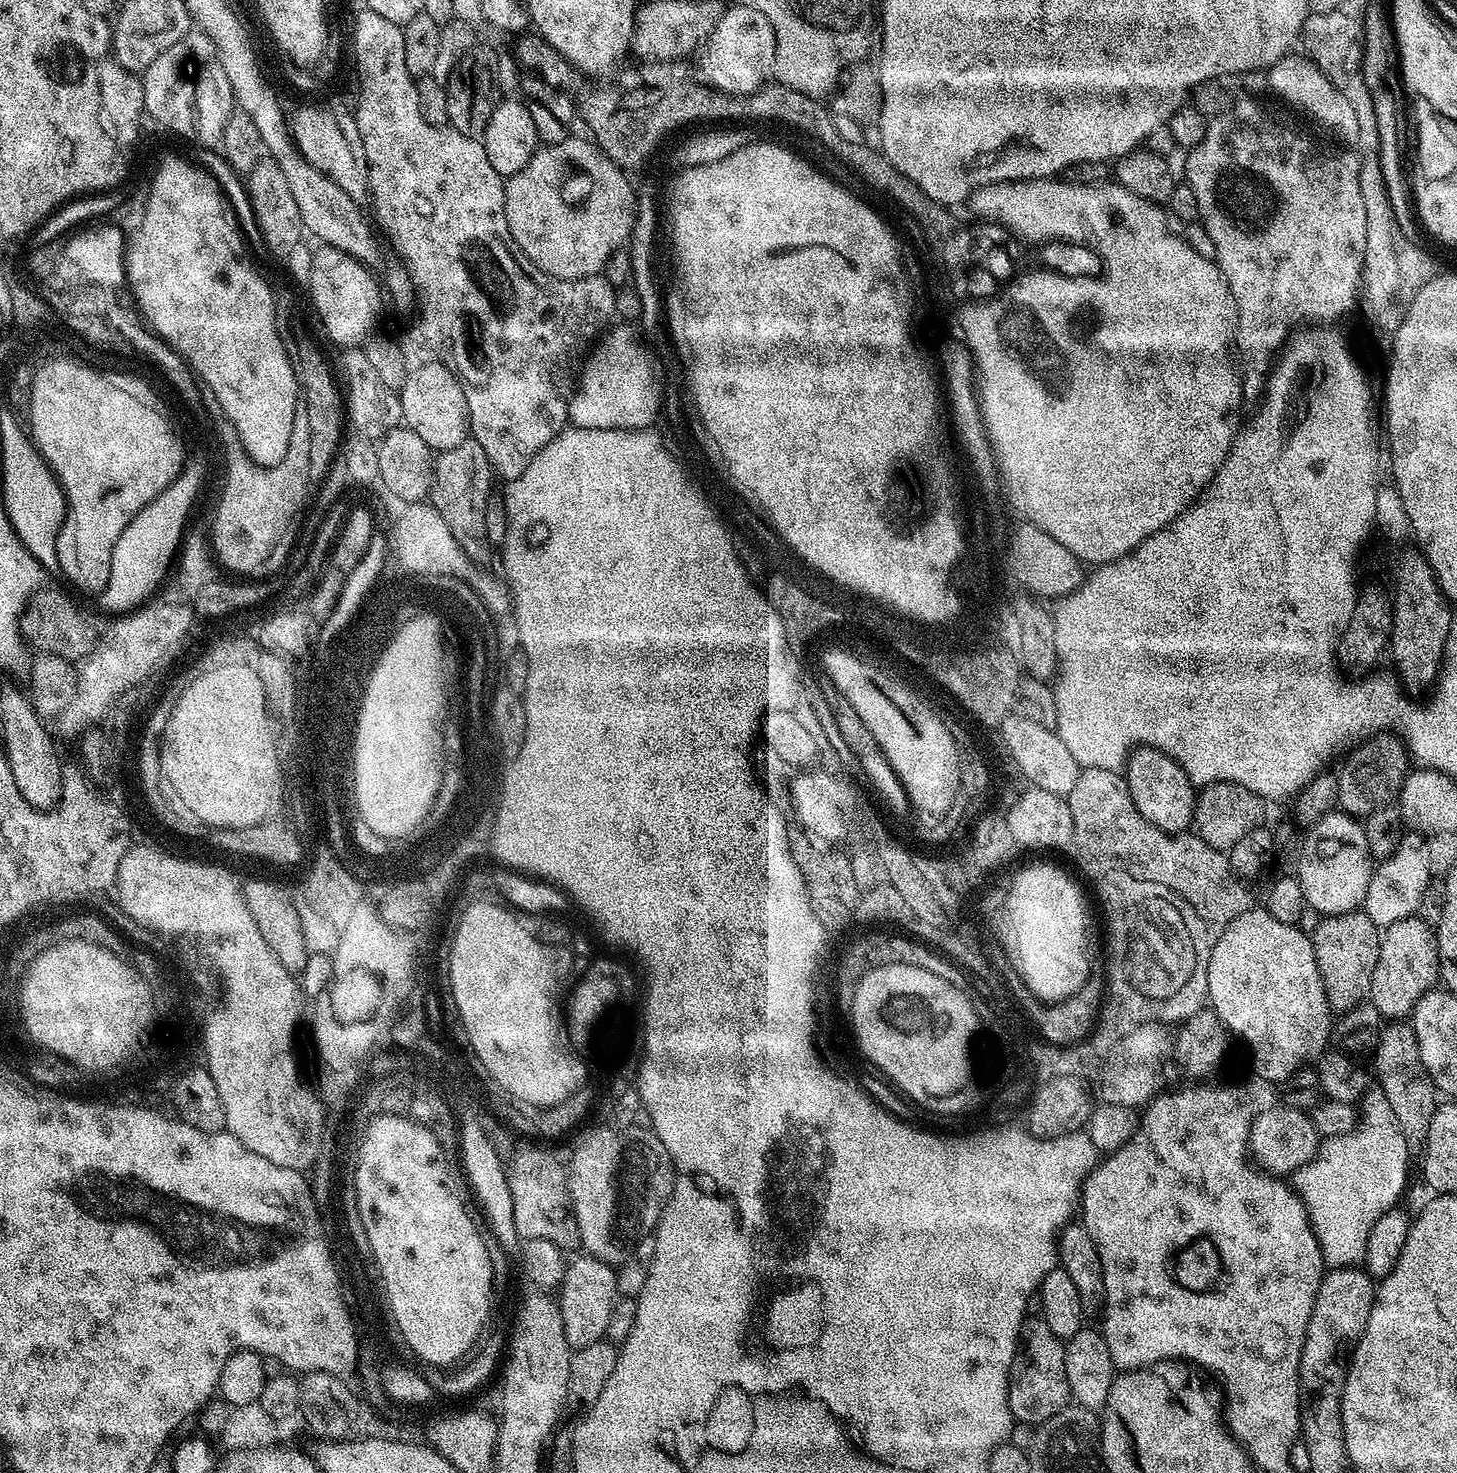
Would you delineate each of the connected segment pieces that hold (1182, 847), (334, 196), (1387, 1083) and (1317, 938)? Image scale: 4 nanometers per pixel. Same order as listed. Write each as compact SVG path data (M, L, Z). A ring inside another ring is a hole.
M1080 768L1074 788L1066 799L1080 866L1094 884L1108 918L1106 995L1090 1043L1095 1054L1109 1054L1118 1040L1136 1027L1187 1023L1205 1009L1210 954L1214 946L1218 946L1218 938L1222 938L1226 926L1249 911L1254 901L1251 890L1236 877L1239 875L1225 853L1212 848L1195 834L1164 832L1146 822L1146 818L1138 814L1128 783L1119 771Z
M297 162L291 168L284 168L286 174L286 182L290 182L290 191L294 194L294 202L298 202L298 214L302 214L302 222L304 223L307 235L310 237L317 236L321 241L321 245L336 248L339 252L344 252L347 256L353 256L365 266L373 266L380 260L380 244L372 237L372 228L368 225L368 220L364 217L364 212L360 209L361 205L354 199L350 198L350 194L346 194L346 190L342 190L342 186L338 186L326 174L322 174L312 164Z
M1395 1019L1387 1021L1380 1029L1379 1042L1373 1049L1374 1076L1383 1094L1389 1115L1407 1140L1411 1151L1419 1151L1428 1137L1429 1122L1438 1107L1438 1092L1435 1084L1429 1079L1418 1050L1417 1036L1409 1021Z
M1363 910L1325 916L1318 922L1318 930L1310 933L1328 1004L1337 1013L1343 1014L1369 999L1381 935L1381 929Z

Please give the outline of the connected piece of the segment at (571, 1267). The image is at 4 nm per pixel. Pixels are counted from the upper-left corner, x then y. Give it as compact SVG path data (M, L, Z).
M591 1254L583 1255L565 1267L564 1281L558 1289L558 1303L566 1330L566 1342L573 1350L585 1348L607 1337L610 1314L618 1299L617 1269L607 1260L600 1260Z

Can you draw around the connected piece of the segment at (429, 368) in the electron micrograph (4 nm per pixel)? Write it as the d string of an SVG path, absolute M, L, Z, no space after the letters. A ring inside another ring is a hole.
M420 364L411 369L406 382L398 390L403 423L433 453L439 454L446 450L454 450L464 440L469 439L470 429L468 426L468 407L466 406L466 394L460 385L460 379L444 364Z

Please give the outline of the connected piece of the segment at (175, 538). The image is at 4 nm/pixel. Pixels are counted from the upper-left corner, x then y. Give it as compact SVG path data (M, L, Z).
M195 455L189 457L185 463L184 470L175 477L171 485L165 488L158 498L148 503L139 514L132 517L131 522L124 528L115 543L114 552L111 554L110 580L108 580L107 586L98 598L98 600L101 600L105 607L103 609L107 613L121 614L134 610L134 608L143 603L144 599L147 599L153 593L152 588L155 585L156 588L165 579L166 573L173 563L176 551L181 545L181 539L189 519L187 516L190 508L194 504L204 476L207 476L208 473L209 468L206 467L205 457L197 457Z

